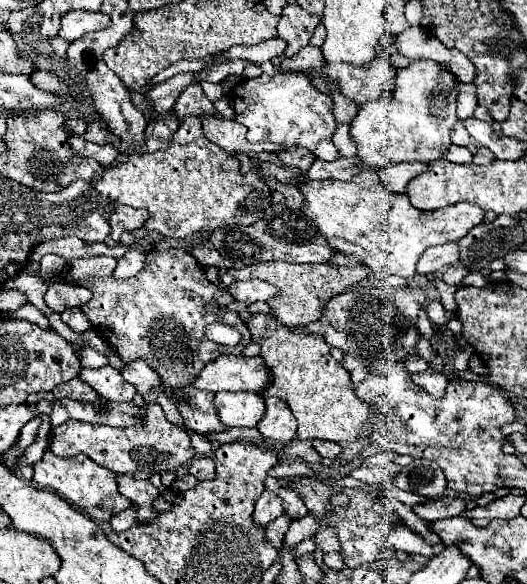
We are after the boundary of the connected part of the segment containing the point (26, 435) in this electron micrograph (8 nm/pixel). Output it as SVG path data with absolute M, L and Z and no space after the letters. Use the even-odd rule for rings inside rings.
M33 418L31 422L27 422L21 430L21 438L17 442L17 448L27 448L35 442L37 438L37 432L39 432L39 426L41 426L41 418Z

